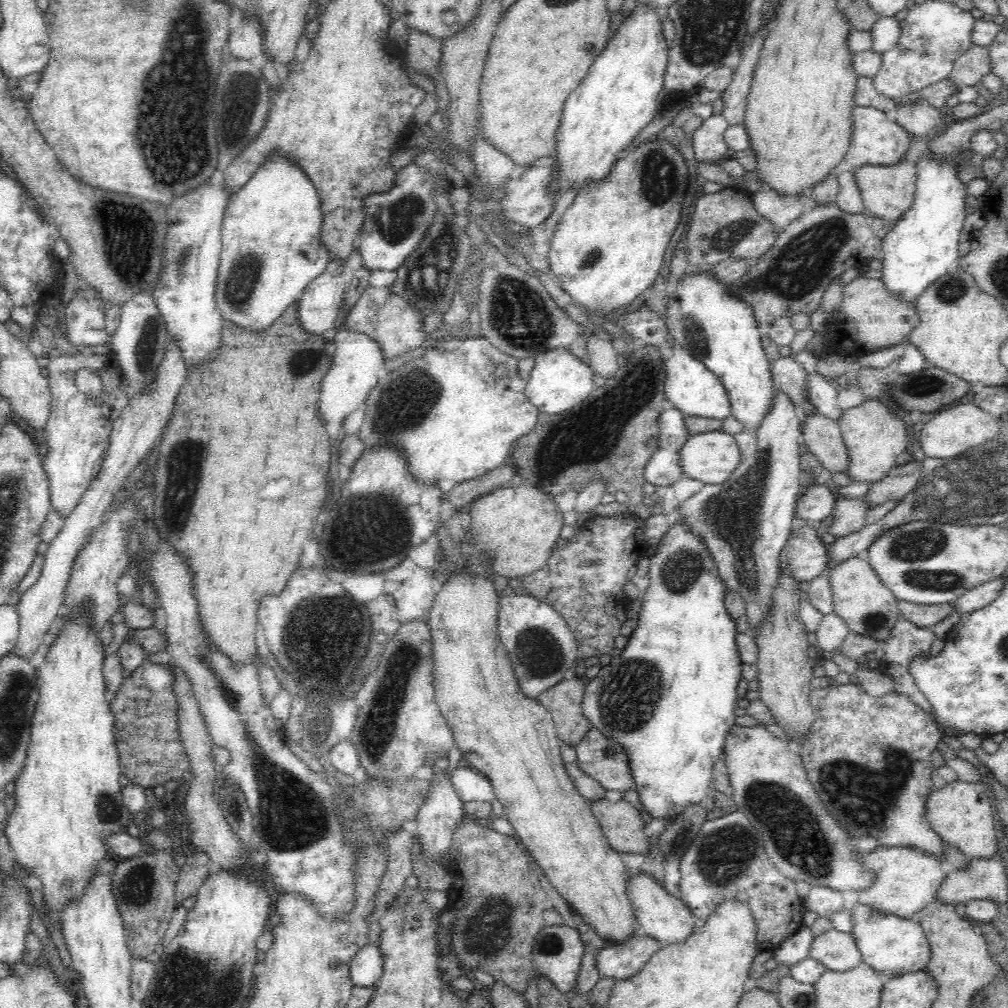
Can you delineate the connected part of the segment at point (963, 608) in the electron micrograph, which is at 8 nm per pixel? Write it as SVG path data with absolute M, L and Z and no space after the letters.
M1006 577L990 580L981 586L968 590L957 598L953 609L958 612L959 616L965 616L970 612L976 612L984 606L988 606L992 601L996 600L1002 591L1002 586L1006 582Z

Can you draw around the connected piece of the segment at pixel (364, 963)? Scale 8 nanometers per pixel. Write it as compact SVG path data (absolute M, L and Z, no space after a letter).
M366 944L357 950L350 961L349 973L355 987L376 984L384 974L384 955L378 944Z

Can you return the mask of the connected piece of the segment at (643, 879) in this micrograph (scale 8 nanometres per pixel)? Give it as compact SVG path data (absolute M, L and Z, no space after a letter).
M631 871L630 878L628 878L628 897L632 901L637 922L644 928L646 934L661 943L662 947L682 944L692 936L697 918L678 896L672 896L663 889L661 883L656 882L651 876Z

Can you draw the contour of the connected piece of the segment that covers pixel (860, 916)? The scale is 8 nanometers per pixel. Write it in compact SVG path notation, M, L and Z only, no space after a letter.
M857 903L852 906L852 921L852 935L856 937L856 945L862 953L862 962L874 967L883 979L910 974L916 970L927 970L932 953L930 941L921 924L895 914L882 914L879 910Z

